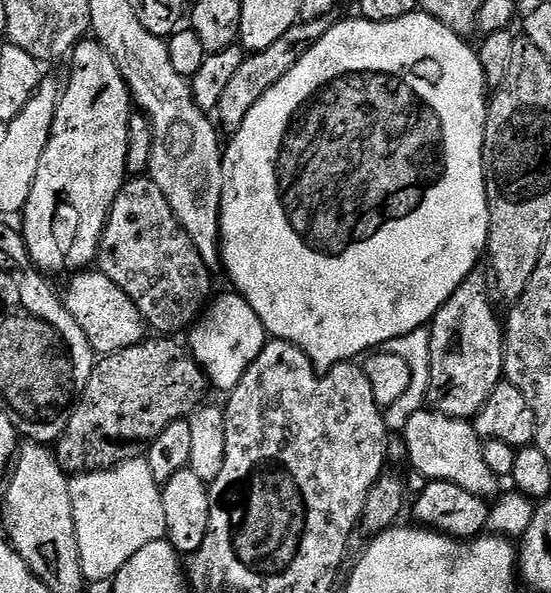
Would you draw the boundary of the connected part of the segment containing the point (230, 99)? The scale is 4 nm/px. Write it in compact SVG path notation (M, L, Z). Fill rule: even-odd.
M332 17L311 22L300 21L297 25L287 28L287 32L283 32L283 36L279 36L279 40L271 44L271 48L263 48L263 52L246 56L236 69L235 76L228 81L227 88L218 102L215 118L220 129L226 132L238 130L243 120L247 120L247 112L251 112L251 108L255 108L255 104L259 104L259 100L267 96L267 92L271 92L271 88L275 88L275 84L279 84L279 80L283 80L283 76L287 76L287 72L291 72L295 64L299 64L302 56L333 27L333 24Z

